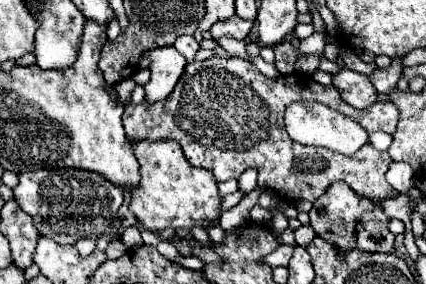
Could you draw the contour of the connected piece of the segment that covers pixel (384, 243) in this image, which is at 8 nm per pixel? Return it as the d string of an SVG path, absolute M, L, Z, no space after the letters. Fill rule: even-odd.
M334 182L332 186L328 186L328 190L312 204L312 210L308 214L314 232L340 250L356 248L364 252L392 252L394 248L394 234L390 234L388 230L390 216L384 214L378 204L354 194L354 190L348 188L344 182Z

